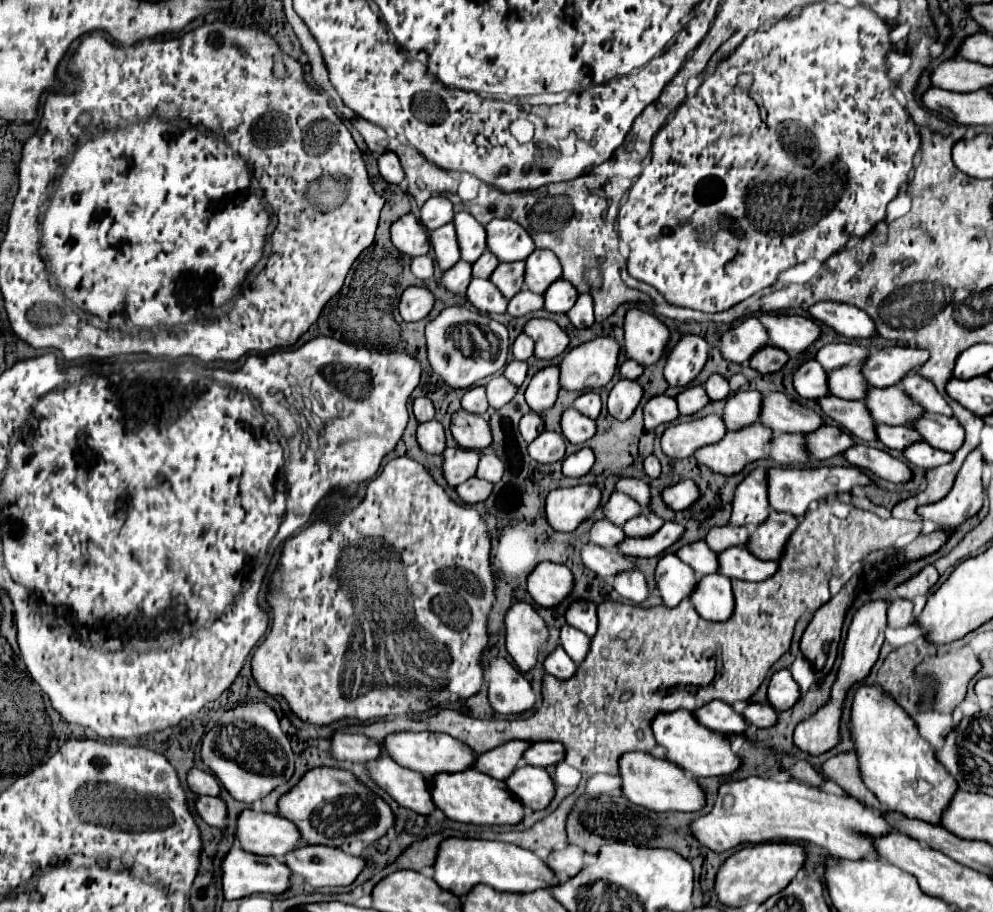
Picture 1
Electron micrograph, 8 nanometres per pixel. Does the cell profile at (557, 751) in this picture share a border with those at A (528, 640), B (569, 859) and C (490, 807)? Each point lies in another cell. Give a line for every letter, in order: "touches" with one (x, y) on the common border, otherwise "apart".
A: apart
B: apart
C: apart

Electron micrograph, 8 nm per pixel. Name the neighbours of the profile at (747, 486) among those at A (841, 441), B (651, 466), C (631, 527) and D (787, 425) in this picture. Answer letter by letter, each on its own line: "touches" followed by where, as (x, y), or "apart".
A: apart
B: apart
C: apart
D: apart

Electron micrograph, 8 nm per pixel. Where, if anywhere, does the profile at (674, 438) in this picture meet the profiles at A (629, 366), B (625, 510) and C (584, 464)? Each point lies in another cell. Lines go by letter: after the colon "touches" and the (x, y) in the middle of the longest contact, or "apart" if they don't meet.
A: apart
B: apart
C: apart

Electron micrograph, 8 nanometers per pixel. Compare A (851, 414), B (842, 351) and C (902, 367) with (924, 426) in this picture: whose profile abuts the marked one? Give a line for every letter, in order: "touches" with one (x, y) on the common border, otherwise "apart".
A: apart
B: apart
C: apart

